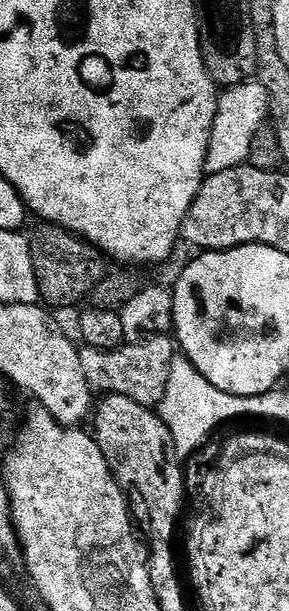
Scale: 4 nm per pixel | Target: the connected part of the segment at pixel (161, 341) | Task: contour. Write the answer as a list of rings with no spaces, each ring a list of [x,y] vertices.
[[[169,334],[152,335],[140,343],[126,343],[109,349],[83,346],[79,353],[91,392],[132,397],[132,401],[151,409],[161,404],[164,389],[168,389],[168,373],[175,354],[176,343]]]

